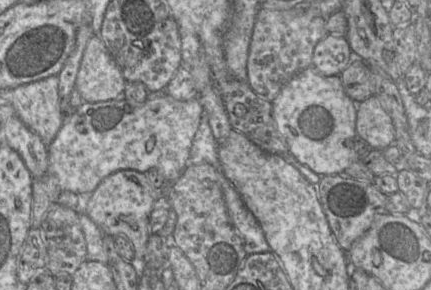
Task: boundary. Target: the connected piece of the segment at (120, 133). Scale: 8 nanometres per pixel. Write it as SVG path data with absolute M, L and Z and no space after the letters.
M166 92L161 94L150 93L150 97L144 104L129 104L123 97L97 103L83 102L75 109L72 116L63 122L55 139L48 146L47 171L43 176L32 179L31 228L41 228L46 213L54 204L57 204L57 199L63 191L75 193L78 199L88 199L89 195L97 188L103 179L119 170L135 170L141 173L146 173L148 170L153 168L157 169L164 176L166 183L174 183L182 175L184 169L190 162L192 142L203 115L204 109L197 99L178 101L166 94Z

